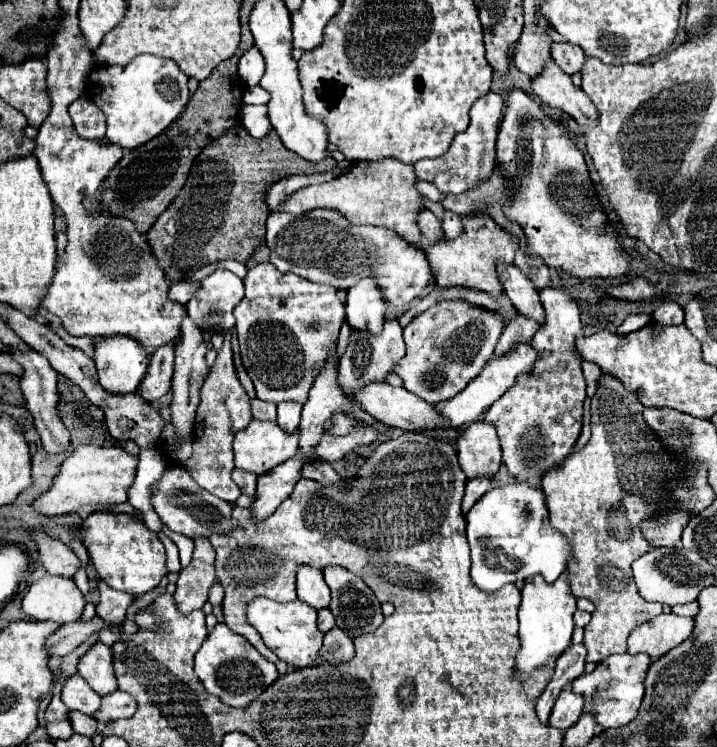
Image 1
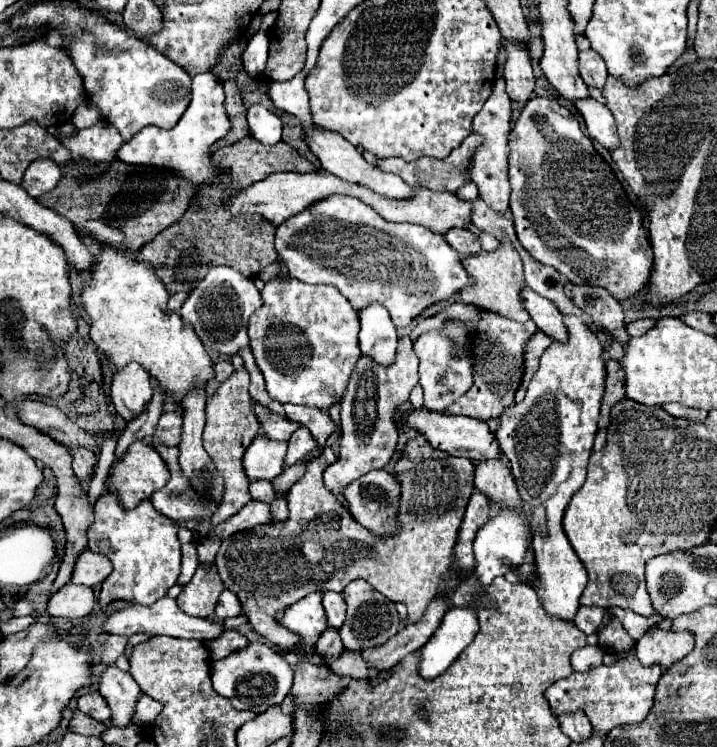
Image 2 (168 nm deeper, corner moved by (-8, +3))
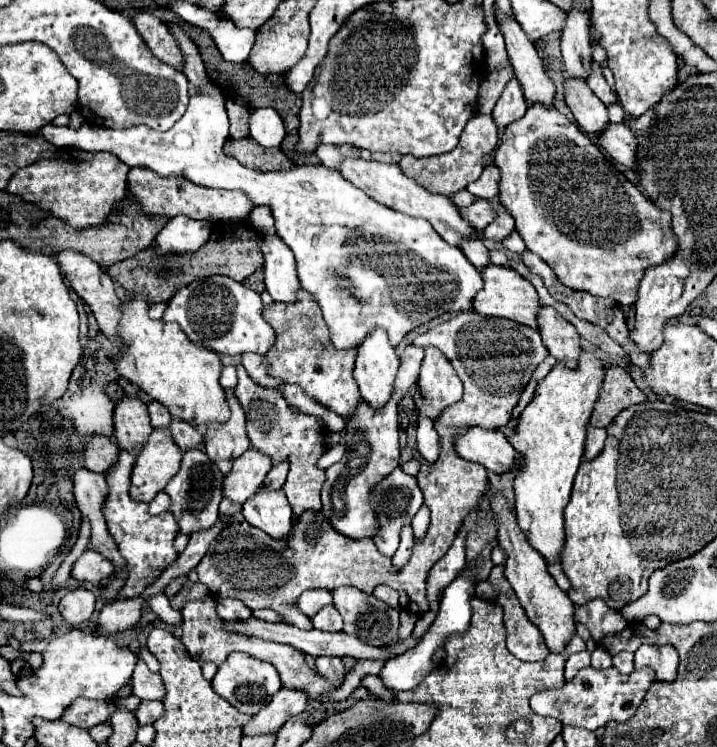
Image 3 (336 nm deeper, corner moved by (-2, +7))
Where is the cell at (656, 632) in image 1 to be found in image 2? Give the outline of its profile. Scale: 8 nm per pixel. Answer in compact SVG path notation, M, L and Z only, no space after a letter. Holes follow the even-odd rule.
M654 624L636 642L636 656L642 666L660 664L662 668L668 668L670 664L682 660L692 646L694 638L690 630L662 630L658 624Z

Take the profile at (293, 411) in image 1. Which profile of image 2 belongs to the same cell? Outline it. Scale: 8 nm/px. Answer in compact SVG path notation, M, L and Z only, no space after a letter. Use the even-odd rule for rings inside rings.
M300 424L300 428L292 434L292 438L288 442L290 442L290 446L288 446L288 454L286 454L286 466L298 462L302 456L312 452L316 446L316 440L312 438L310 430L304 424Z

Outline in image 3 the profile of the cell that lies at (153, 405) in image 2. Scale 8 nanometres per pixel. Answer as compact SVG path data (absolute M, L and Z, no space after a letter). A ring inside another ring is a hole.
M120 450L118 464L106 472L106 482L110 488L110 494L108 494L106 504L104 504L104 518L108 524L110 536L116 540L120 554L128 562L128 576L126 576L124 588L120 590L120 598L140 596L144 592L144 588L148 588L178 558L178 554L172 546L174 538L178 536L178 524L172 518L172 514L166 512L166 514L150 516L148 504L146 502L134 502L128 494L130 470L134 468L134 462L136 462L136 456L132 452Z

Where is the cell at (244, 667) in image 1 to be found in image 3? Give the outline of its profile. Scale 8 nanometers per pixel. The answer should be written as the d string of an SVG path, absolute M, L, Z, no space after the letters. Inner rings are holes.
M232 652L228 656L228 660L218 668L214 680L212 680L212 688L226 698L236 710L244 712L244 714L256 714L258 710L262 710L264 706L270 704L272 696L282 688L282 682L278 678L278 672L274 670L272 664L256 660L248 654L242 652Z

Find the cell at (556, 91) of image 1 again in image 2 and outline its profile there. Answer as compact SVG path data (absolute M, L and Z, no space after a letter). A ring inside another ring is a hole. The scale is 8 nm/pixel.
M582 98L576 102L576 108L586 120L586 128L594 140L598 140L604 148L616 148L618 146L618 134L616 134L616 124L612 112L596 102L594 98Z

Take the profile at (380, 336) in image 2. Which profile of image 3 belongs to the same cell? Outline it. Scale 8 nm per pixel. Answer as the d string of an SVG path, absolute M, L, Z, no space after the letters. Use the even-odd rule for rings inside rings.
M382 328L372 330L358 348L354 380L360 396L372 408L382 408L394 392L394 378L400 360Z

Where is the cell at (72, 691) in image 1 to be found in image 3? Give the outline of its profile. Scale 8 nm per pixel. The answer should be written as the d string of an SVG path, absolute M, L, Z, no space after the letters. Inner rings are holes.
M76 700L68 710L66 714L62 716L64 722L72 724L72 726L78 726L78 728L92 728L92 726L98 726L102 722L108 722L110 720L110 714L116 710L114 702L102 702L102 700Z

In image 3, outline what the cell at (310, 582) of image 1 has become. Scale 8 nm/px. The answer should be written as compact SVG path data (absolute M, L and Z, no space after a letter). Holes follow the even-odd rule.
M326 606L322 608L314 618L314 628L322 630L322 632L340 632L342 630L342 616L338 614L338 610L334 606Z

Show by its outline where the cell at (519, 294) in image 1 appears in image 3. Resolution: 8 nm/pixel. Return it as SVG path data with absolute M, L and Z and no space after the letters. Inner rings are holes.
M550 306L542 308L538 324L544 346L548 348L550 356L554 356L558 362L564 362L568 368L576 368L582 350L576 328Z

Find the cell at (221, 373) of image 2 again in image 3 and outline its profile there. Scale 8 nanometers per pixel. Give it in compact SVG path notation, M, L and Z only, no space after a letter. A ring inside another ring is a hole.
M224 366L224 370L222 370L222 376L220 376L220 384L228 390L232 390L234 386L236 386L236 380L238 380L238 376L236 376L236 368L234 366Z

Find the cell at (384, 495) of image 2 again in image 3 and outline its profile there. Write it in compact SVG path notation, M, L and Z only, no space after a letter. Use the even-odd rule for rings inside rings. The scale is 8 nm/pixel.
M400 468L394 470L388 478L382 480L382 484L378 484L378 486L374 488L372 502L374 502L374 510L376 510L376 514L378 514L378 520L382 522L382 524L380 524L382 528L380 528L380 532L376 534L374 544L378 546L378 550L380 550L384 556L392 558L394 552L396 552L396 548L398 548L398 542L400 542L400 528L414 518L414 514L418 512L418 508L420 508L422 502L424 502L422 492L420 492L418 482L416 482L416 476L404 474Z

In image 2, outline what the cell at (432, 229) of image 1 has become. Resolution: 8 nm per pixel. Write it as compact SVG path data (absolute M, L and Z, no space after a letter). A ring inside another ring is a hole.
M450 228L446 234L444 234L444 240L462 256L468 256L468 254L478 254L482 252L476 236L464 228Z

